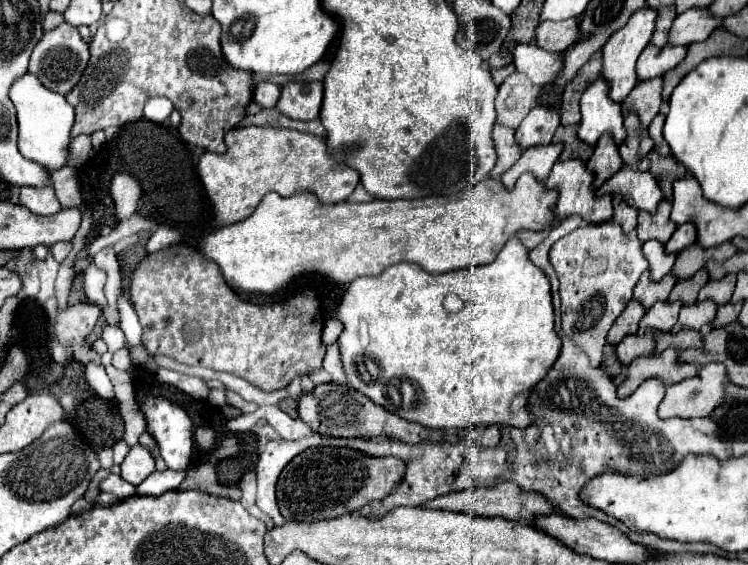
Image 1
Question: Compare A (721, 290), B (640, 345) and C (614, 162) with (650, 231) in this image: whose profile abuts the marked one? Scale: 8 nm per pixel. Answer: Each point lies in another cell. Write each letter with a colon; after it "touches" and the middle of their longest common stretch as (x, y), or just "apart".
A: apart
B: apart
C: apart

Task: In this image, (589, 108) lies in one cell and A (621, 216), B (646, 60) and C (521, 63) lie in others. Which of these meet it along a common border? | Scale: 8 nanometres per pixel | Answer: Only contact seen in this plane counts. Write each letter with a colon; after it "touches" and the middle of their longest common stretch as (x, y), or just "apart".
A: apart
B: apart
C: apart

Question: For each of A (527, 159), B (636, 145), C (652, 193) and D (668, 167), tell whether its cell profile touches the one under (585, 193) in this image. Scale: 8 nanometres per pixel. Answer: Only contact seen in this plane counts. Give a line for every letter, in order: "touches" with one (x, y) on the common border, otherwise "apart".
A: touches (551, 169)
B: apart
C: touches (602, 196)
D: apart

